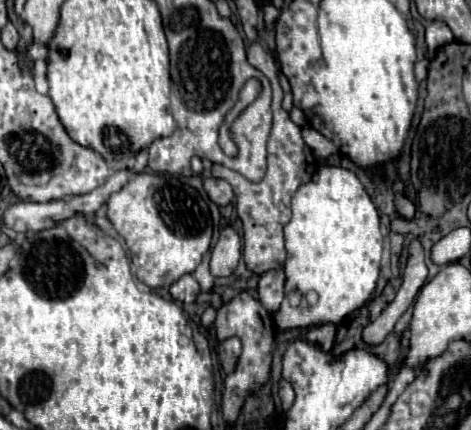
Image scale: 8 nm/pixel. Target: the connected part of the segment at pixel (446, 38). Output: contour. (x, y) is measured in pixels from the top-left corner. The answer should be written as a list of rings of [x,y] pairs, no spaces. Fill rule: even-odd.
[[[430,22],[426,26],[426,46],[432,50],[432,48],[440,48],[444,44],[450,44],[454,40],[454,36],[450,28],[444,24],[440,26],[442,22]]]

